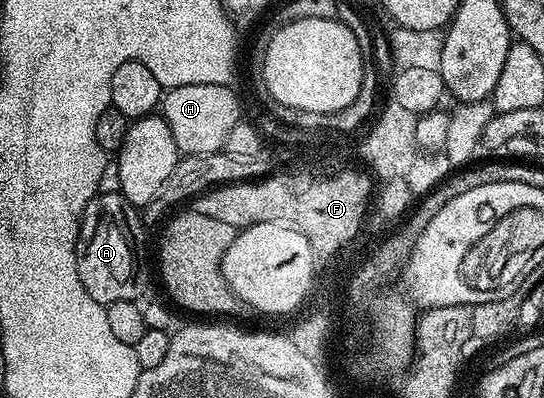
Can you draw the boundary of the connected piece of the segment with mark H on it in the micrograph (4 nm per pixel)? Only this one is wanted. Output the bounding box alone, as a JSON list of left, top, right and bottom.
[159,83,243,154]

